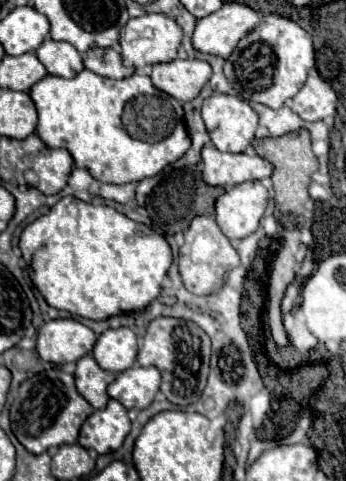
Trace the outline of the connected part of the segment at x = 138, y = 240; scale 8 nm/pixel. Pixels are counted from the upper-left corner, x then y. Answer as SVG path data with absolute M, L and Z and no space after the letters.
M73 196L61 198L49 214L31 222L21 234L19 248L33 284L47 304L89 320L107 320L121 312L145 310L159 296L161 282L173 262L171 246L163 234L155 234L149 226L133 222L115 208L87 204Z

